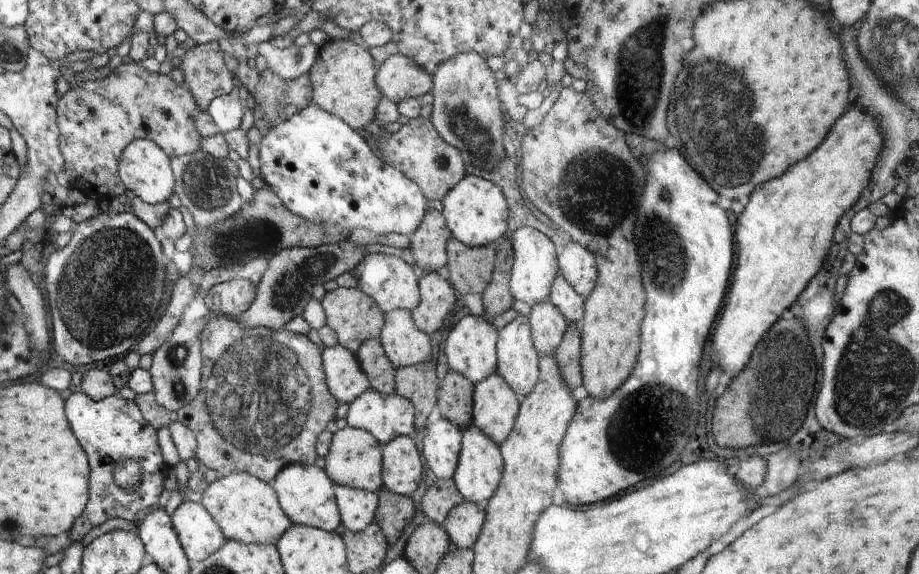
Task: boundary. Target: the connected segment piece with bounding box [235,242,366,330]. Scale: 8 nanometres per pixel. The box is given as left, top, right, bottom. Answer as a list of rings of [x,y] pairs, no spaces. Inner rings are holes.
[[[337,242],[315,248],[291,247],[274,255],[268,264],[268,270],[261,274],[261,280],[255,286],[256,297],[242,315],[235,320],[246,327],[263,327],[279,330],[296,316],[304,313],[311,300],[313,287],[324,285],[338,276],[350,273],[366,254],[365,247],[356,247],[352,243]]]

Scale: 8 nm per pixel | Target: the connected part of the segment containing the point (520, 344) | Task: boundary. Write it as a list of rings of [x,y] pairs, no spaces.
[[[518,314],[512,322],[497,332],[497,374],[502,376],[518,398],[526,397],[539,378],[539,354],[534,349],[529,318]]]

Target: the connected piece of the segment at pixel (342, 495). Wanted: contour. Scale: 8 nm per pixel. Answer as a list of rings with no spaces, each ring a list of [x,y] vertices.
[[[333,482],[335,502],[339,509],[341,524],[353,532],[364,531],[374,521],[378,507],[377,494],[354,489]]]

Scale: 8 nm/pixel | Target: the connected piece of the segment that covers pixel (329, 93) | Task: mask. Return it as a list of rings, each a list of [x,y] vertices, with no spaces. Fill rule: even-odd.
[[[331,39],[319,48],[319,54],[315,64],[309,71],[309,84],[312,90],[312,104],[322,108],[325,112],[339,117],[349,128],[361,129],[369,126],[376,118],[377,106],[383,97],[377,88],[375,77],[377,68],[375,61],[370,55],[369,49],[361,48],[351,39]]]

